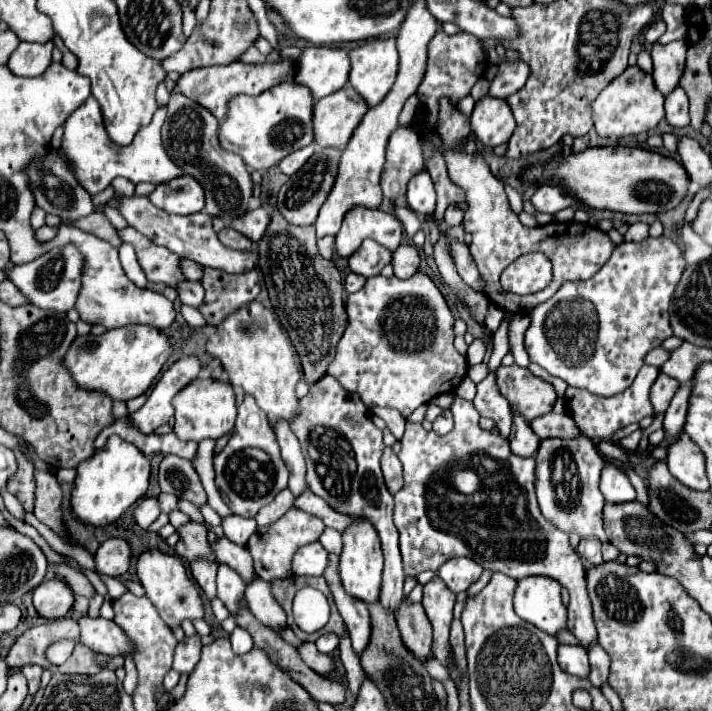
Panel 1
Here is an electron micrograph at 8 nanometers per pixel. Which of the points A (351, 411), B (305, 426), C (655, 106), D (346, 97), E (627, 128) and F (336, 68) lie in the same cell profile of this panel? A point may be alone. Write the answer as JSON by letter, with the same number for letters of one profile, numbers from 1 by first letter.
{"A":1,"B":1,"C":2,"D":3,"E":2,"F":4}

